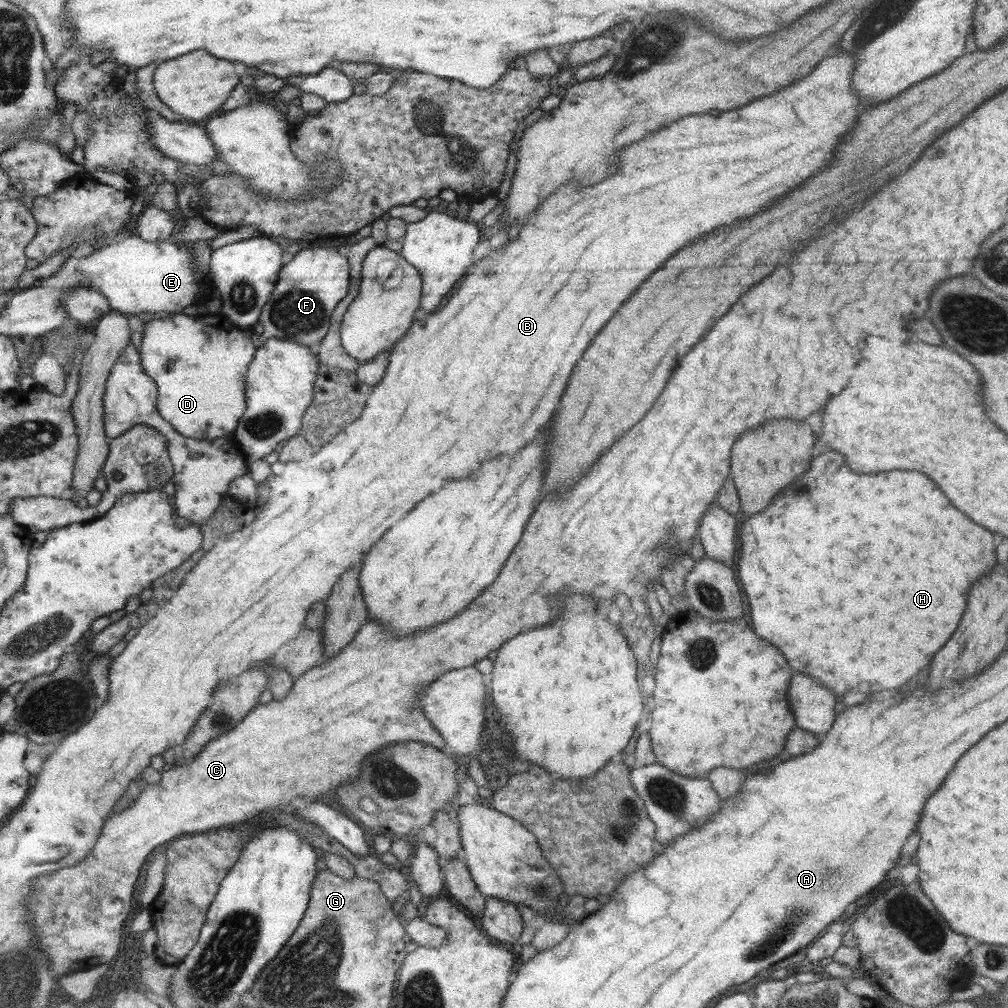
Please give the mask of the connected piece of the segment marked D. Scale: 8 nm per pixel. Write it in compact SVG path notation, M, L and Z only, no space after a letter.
M190 311L174 314L170 318L150 320L144 329L144 337L140 345L140 364L144 372L154 380L157 387L156 408L160 416L170 423L176 432L198 440L212 440L231 435L246 411L244 390L246 371L254 358L255 343L247 337L246 331L236 328L224 330L216 324L200 324L191 318Z

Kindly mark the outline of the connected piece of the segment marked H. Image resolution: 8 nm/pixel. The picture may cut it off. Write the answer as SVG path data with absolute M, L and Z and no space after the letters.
M824 452L812 460L808 472L798 482L788 483L780 489L780 493L766 505L760 514L752 514L742 518L740 526L740 561L738 576L744 596L750 606L750 618L756 634L762 638L772 638L770 642L784 652L784 658L798 672L810 672L810 676L824 682L832 692L878 692L884 688L884 682L890 674L904 672L916 674L924 668L932 656L944 646L944 642L956 630L968 596L968 586L976 582L986 570L992 569L996 563L996 544L992 544L992 534L980 524L972 522L966 514L962 514L952 502L946 498L942 490L938 490L932 480L916 470L890 470L882 474L856 474L844 466L844 460L836 452Z

